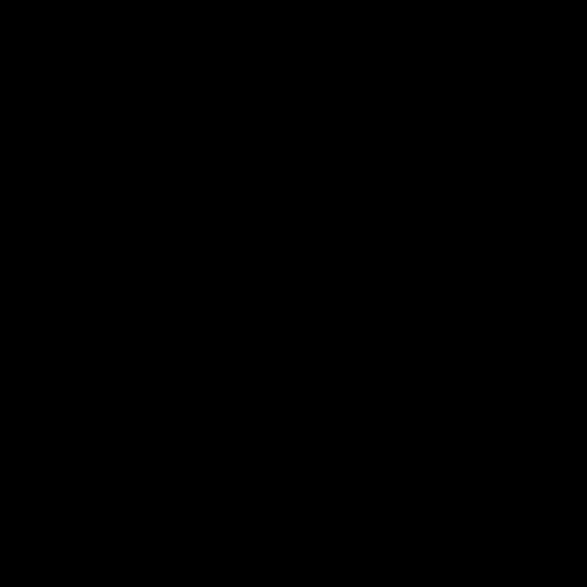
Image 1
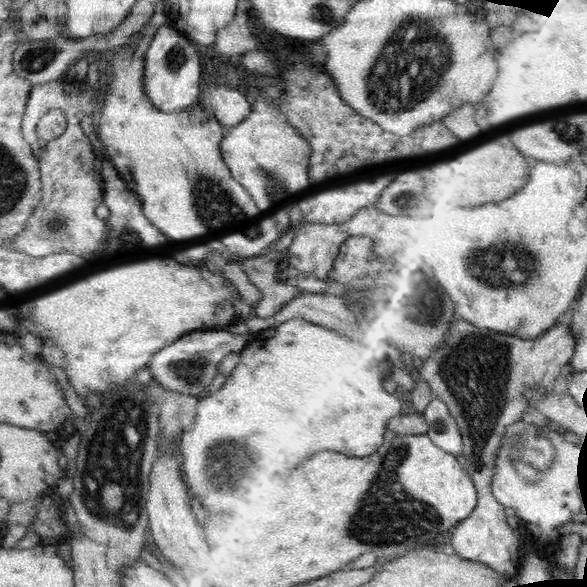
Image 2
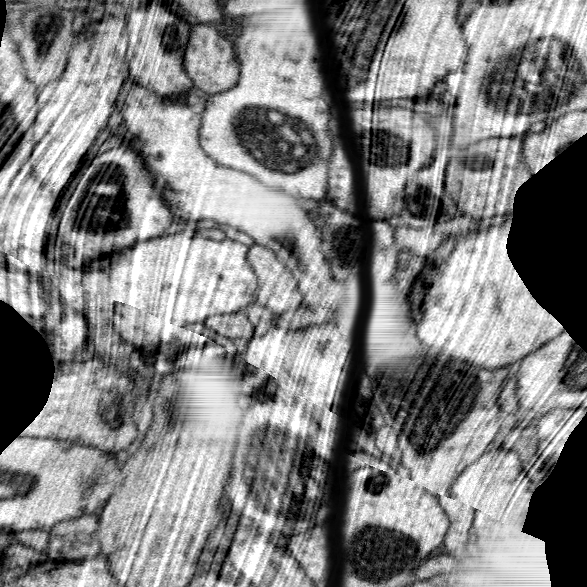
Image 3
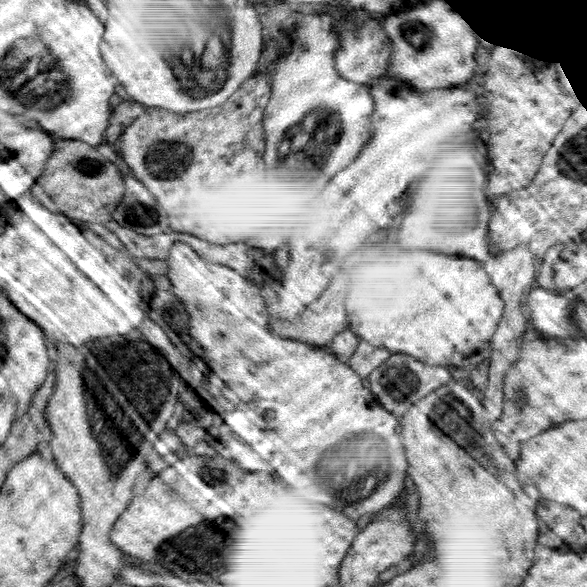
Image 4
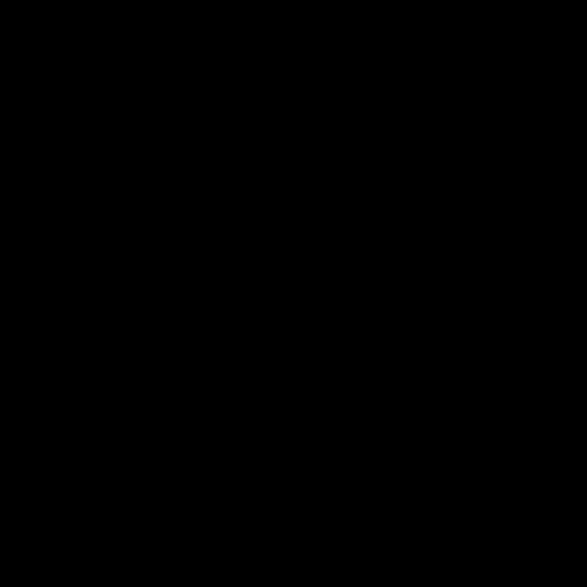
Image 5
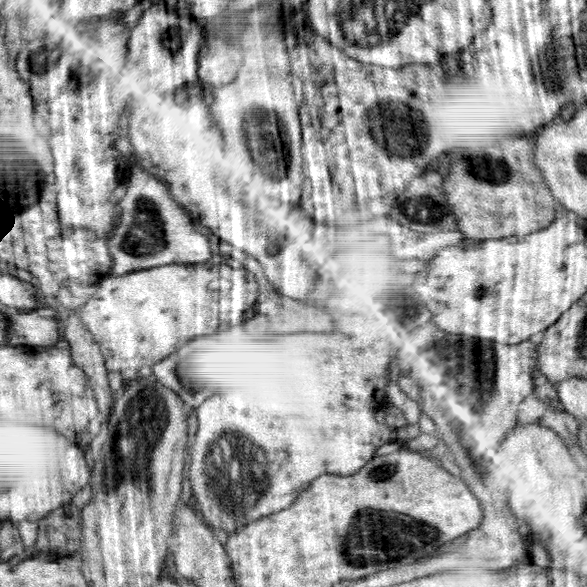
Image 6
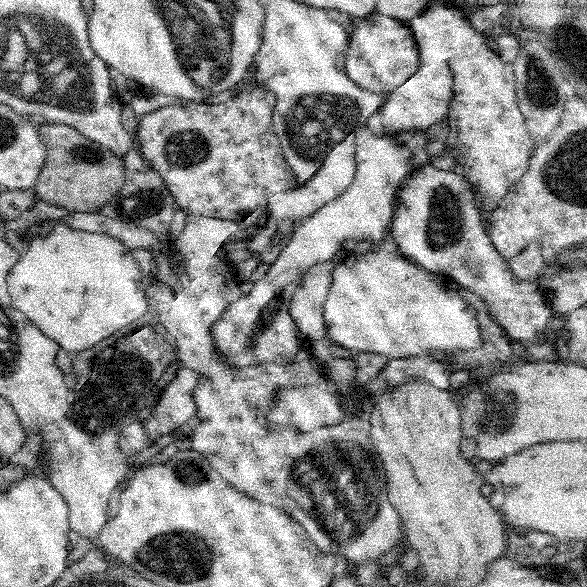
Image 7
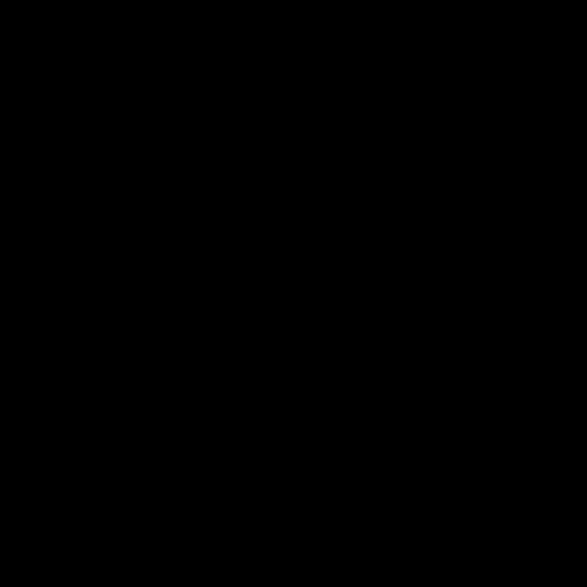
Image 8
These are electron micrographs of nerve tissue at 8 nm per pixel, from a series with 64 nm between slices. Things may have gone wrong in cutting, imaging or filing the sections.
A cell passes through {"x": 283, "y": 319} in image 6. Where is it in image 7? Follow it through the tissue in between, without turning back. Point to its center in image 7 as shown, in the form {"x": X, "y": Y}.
{"x": 304, "y": 306}

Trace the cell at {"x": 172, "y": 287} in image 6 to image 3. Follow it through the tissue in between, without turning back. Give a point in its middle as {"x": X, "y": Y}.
{"x": 177, "y": 282}

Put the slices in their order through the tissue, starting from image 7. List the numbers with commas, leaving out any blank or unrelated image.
7, 3, 4, 6, 2

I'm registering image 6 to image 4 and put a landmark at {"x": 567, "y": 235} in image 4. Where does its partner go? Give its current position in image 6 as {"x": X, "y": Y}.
{"x": 20, "y": 265}

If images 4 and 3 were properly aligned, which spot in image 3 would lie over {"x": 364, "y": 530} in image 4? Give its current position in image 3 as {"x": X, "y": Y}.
{"x": 276, "y": 542}

